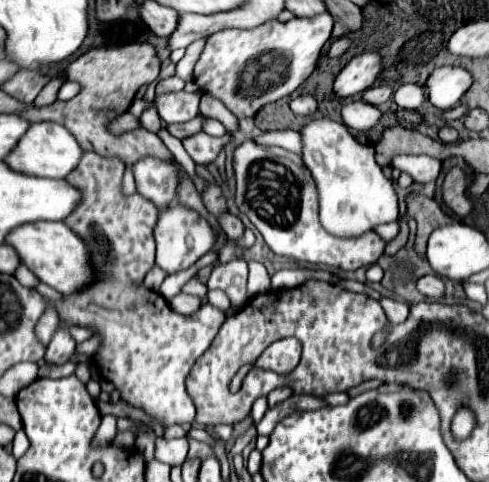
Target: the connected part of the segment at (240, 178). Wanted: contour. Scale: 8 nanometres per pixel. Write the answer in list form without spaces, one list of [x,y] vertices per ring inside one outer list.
[[[249,140],[235,148],[233,168],[237,178],[235,202],[263,234],[275,254],[339,270],[359,270],[363,266],[371,266],[383,254],[385,240],[373,230],[361,234],[359,238],[339,238],[335,234],[327,234],[327,230],[319,226],[319,196],[299,154],[277,146],[261,146]]]

